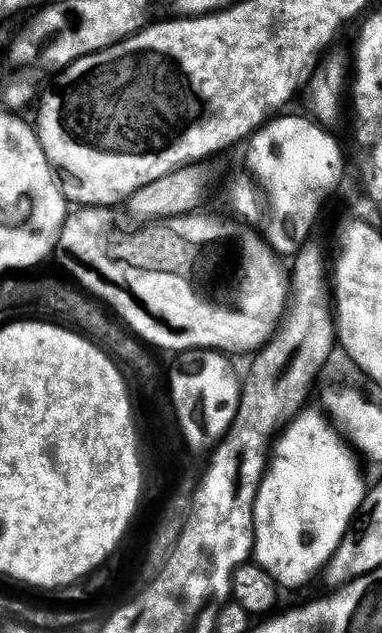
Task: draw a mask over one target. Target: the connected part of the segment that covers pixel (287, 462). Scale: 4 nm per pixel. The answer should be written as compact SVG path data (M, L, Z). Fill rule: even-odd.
M305 408L279 434L254 507L255 564L261 565L285 590L300 589L324 573L328 561L338 551L343 537L357 519L366 494L360 465L352 454L353 446L345 440L341 430L331 420L328 422L318 410L312 408Z

